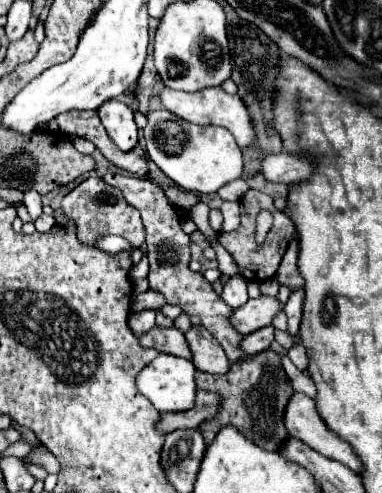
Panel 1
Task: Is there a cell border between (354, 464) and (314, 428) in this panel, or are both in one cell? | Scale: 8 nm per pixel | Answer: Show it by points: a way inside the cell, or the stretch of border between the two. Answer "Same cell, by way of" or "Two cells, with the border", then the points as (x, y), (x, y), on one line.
Same cell, by way of (336, 448)

